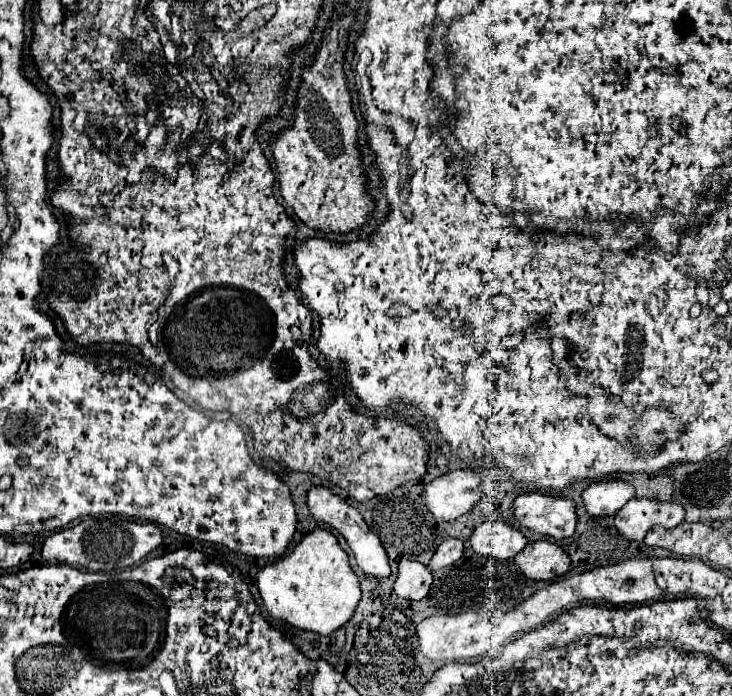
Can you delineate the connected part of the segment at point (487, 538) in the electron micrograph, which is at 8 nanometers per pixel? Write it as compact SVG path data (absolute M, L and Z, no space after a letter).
M487 521L471 535L471 547L475 553L497 559L513 559L527 543L529 539L519 529L503 521Z

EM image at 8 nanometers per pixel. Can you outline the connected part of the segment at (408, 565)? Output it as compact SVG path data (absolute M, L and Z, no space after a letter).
M409 559L399 561L399 575L393 587L399 597L419 601L429 593L431 583L433 583L433 575L425 565Z

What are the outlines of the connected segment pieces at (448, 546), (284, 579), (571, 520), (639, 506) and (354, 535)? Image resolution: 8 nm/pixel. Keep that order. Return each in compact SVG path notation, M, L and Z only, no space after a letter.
M461 539L443 541L437 547L437 551L435 551L435 555L433 555L431 563L429 563L429 569L437 571L437 569L443 569L443 567L449 567L449 565L457 563L463 557L463 551L465 551L465 547L463 547Z
M319 527L307 533L291 553L261 567L257 571L257 585L271 617L321 635L345 625L361 599L359 579L349 567L347 553L333 533Z
M543 493L519 495L515 499L515 519L523 527L553 539L571 537L579 521L573 499Z
M631 499L617 515L615 527L631 541L643 541L653 525L667 529L677 527L685 519L685 509L679 503L665 503L655 499Z
M319 485L319 487L311 487L307 493L307 505L311 515L317 521L323 521L325 525L331 525L333 529L337 529L349 543L349 549L353 551L359 569L365 575L373 575L373 577L389 577L391 575L391 567L389 567L389 557L381 545L381 539L375 535L375 531L365 523L365 519L361 517L361 513L351 507L347 501L343 501L341 497L337 497L331 489Z

